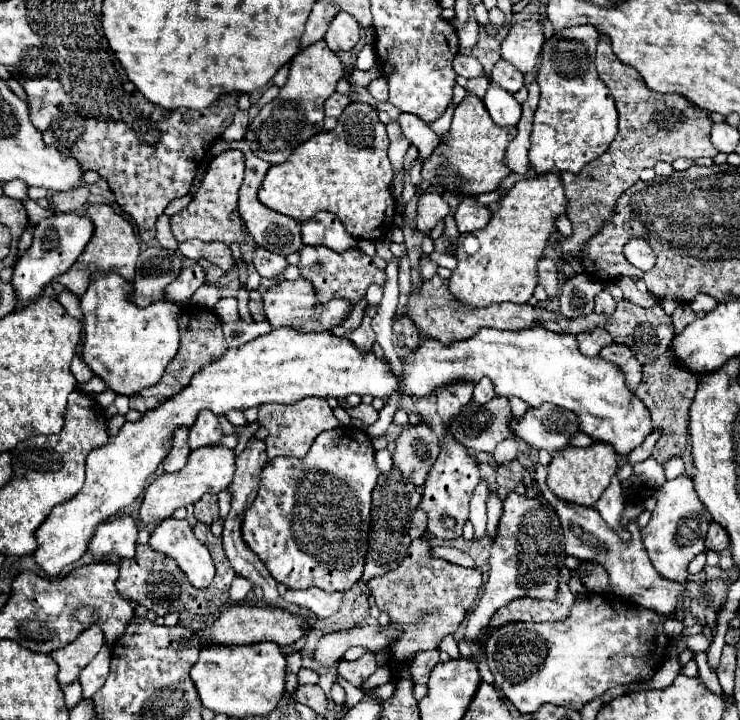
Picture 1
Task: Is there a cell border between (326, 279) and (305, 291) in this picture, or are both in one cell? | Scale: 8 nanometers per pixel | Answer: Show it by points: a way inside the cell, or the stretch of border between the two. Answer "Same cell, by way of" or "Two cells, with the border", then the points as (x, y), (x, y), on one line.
Two cells, with the border (301, 277), (310, 280), (315, 285), (319, 302), (325, 303), (331, 298), (344, 298), (351, 301), (354, 305)

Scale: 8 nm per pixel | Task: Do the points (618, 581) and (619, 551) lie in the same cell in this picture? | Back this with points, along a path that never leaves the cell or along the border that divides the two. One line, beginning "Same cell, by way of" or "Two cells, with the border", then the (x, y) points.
Same cell, by way of (618, 566)

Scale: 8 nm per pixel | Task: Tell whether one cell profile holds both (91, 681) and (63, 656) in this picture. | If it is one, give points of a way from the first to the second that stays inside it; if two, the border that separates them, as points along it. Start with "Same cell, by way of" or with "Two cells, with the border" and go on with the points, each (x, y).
Two cells, with the border (78, 680), (80, 671), (91, 662), (99, 653), (100, 647), (103, 647), (106, 643)

